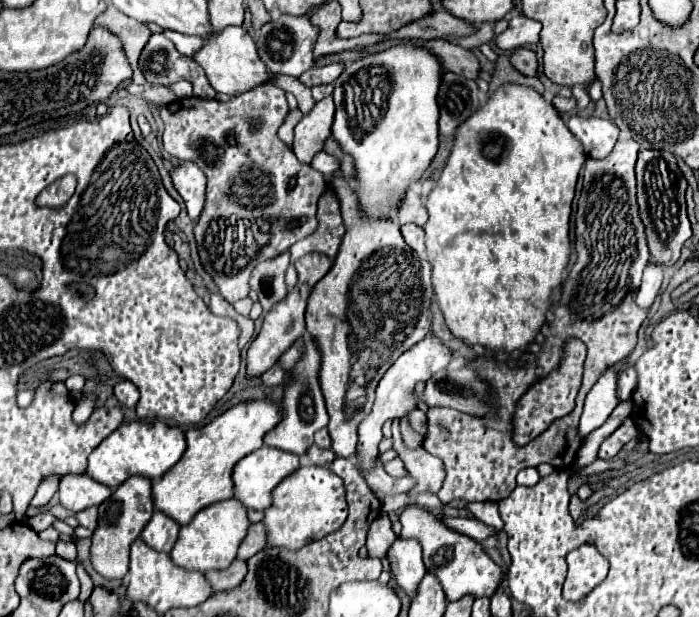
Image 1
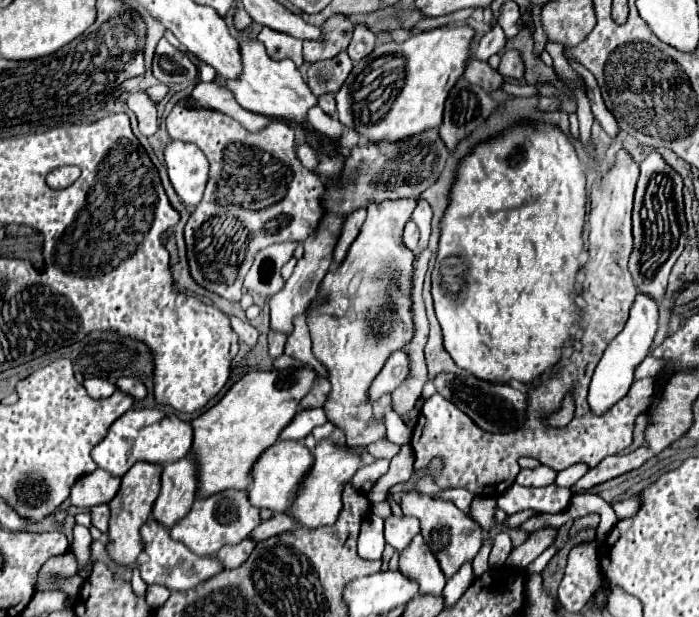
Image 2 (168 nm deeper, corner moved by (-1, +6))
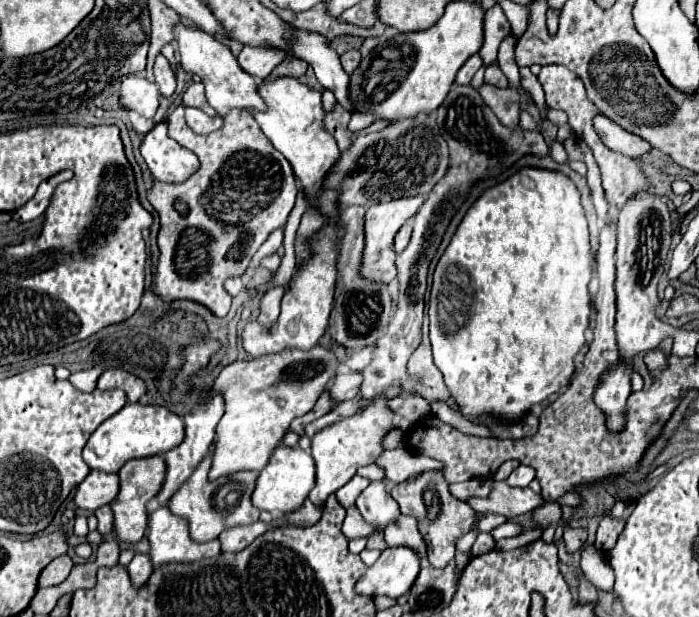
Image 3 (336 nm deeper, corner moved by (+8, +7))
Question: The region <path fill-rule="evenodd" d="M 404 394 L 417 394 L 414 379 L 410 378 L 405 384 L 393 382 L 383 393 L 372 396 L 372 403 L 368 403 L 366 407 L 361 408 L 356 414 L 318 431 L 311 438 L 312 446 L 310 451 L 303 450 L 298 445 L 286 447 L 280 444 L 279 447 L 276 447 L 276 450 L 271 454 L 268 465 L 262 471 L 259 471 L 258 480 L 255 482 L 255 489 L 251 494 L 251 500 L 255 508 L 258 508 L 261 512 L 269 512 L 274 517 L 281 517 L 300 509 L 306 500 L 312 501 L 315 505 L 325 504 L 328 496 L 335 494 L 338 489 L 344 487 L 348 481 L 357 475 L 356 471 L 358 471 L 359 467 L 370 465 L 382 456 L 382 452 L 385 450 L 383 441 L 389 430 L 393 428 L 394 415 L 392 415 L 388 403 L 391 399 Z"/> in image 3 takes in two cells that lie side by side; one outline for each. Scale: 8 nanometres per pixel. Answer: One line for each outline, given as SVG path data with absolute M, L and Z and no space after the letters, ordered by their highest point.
M410 378L407 383L393 382L383 393L372 396L372 403L368 403L356 412L356 414L328 425L318 431L311 438L310 452L315 462L315 486L309 493L309 501L315 505L325 504L328 496L335 494L338 489L344 487L348 481L357 475L359 467L370 465L382 456L385 450L383 441L391 428L393 428L392 412L388 406L391 399L404 394L417 394L416 381Z
M280 444L273 451L268 465L259 471L255 489L251 494L251 500L255 508L261 512L269 512L274 517L281 517L300 509L309 493L315 486L315 462L310 451L295 447L286 447Z

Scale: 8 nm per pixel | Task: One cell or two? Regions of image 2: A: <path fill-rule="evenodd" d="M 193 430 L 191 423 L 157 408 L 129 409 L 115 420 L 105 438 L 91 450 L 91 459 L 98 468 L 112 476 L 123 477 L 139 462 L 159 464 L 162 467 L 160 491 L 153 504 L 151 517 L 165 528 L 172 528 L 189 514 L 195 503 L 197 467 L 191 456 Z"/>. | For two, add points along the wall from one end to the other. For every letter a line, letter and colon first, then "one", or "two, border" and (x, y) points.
A: two, border (190, 453), (175, 461), (161, 466)

